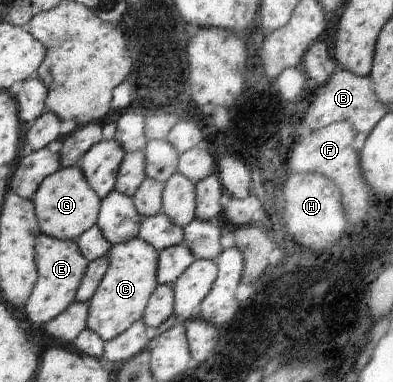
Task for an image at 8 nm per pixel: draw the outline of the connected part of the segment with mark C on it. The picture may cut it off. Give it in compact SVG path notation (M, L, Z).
M143 238L114 244L108 255L110 266L90 301L88 328L96 331L105 341L119 337L144 317L149 300L159 285L157 272L160 252Z

